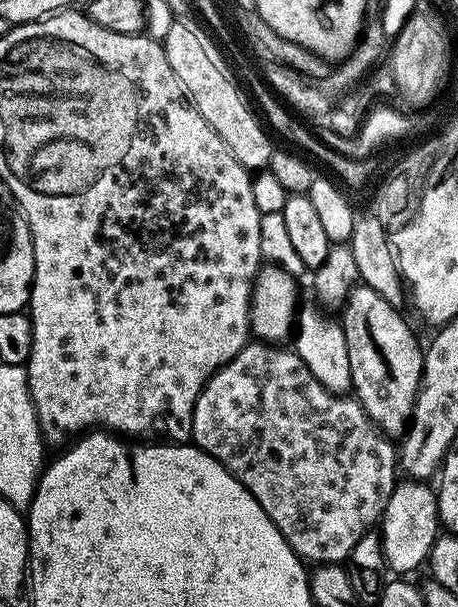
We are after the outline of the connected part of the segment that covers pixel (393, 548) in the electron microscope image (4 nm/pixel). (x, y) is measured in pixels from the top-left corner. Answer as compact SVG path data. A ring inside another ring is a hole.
M402 480L395 485L392 496L388 496L385 510L378 522L385 569L398 576L410 576L418 565L430 557L432 544L440 536L438 521L438 495L435 487L426 480Z

